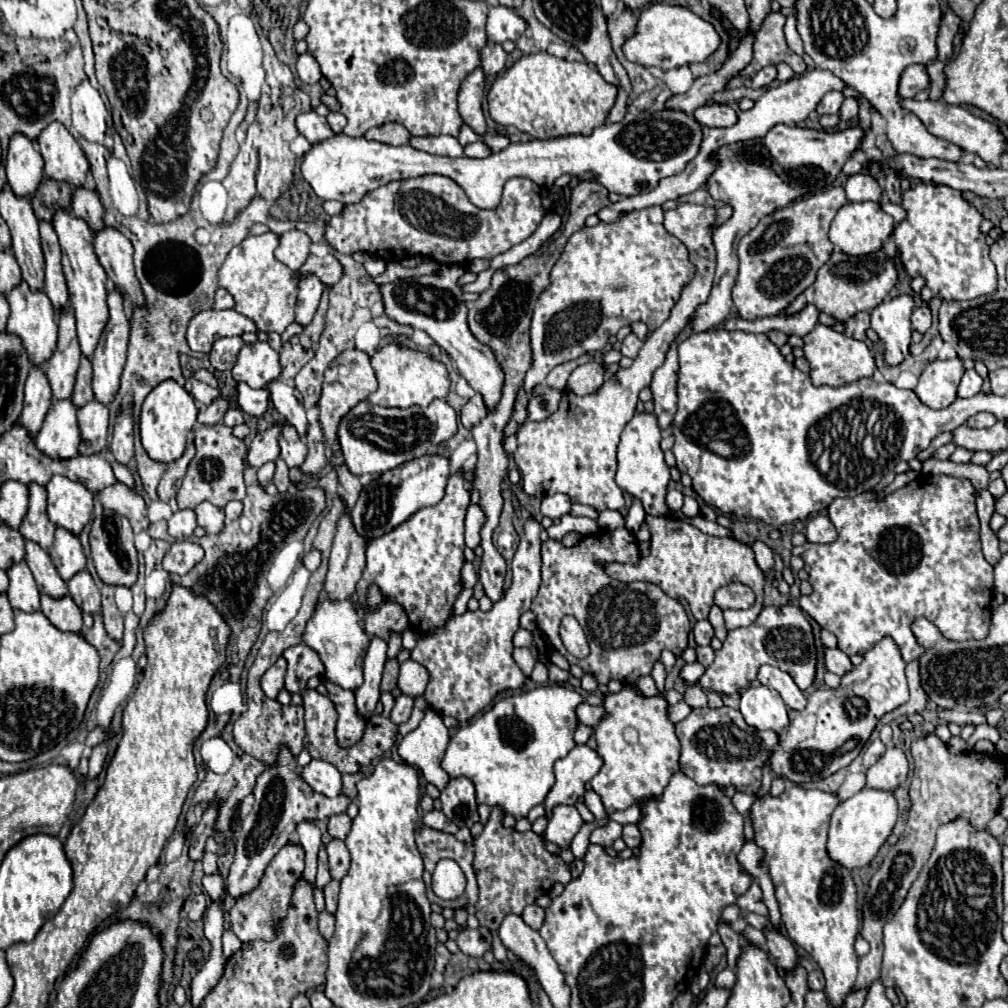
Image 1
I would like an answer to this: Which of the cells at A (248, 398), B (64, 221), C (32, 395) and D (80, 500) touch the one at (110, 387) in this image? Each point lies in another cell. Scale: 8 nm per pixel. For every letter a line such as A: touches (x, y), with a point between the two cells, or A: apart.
A: apart
B: touches (105, 324)
C: apart
D: apart

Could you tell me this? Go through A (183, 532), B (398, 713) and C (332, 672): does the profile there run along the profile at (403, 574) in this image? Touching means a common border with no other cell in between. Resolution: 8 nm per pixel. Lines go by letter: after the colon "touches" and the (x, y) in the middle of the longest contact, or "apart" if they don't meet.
A: apart
B: apart
C: touches (358, 605)

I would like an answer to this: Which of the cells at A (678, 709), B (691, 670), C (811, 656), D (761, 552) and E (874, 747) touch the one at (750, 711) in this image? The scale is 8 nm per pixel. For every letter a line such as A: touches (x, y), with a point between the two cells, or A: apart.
A: apart
B: apart
C: touches (747, 686)
D: apart
E: apart

